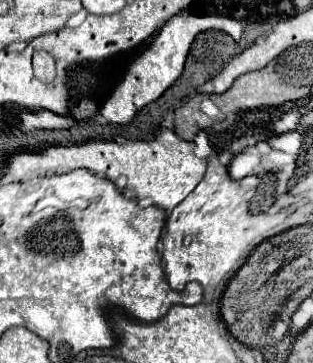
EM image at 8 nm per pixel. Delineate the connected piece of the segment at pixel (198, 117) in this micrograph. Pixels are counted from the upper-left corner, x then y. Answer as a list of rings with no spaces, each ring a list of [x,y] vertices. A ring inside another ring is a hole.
[[[198,94],[196,98],[192,98],[186,106],[180,108],[178,116],[176,116],[176,122],[174,122],[174,132],[184,138],[184,140],[192,140],[198,130],[204,130],[208,128],[208,116],[204,116],[204,112],[200,110],[200,102],[204,100],[206,96]]]

